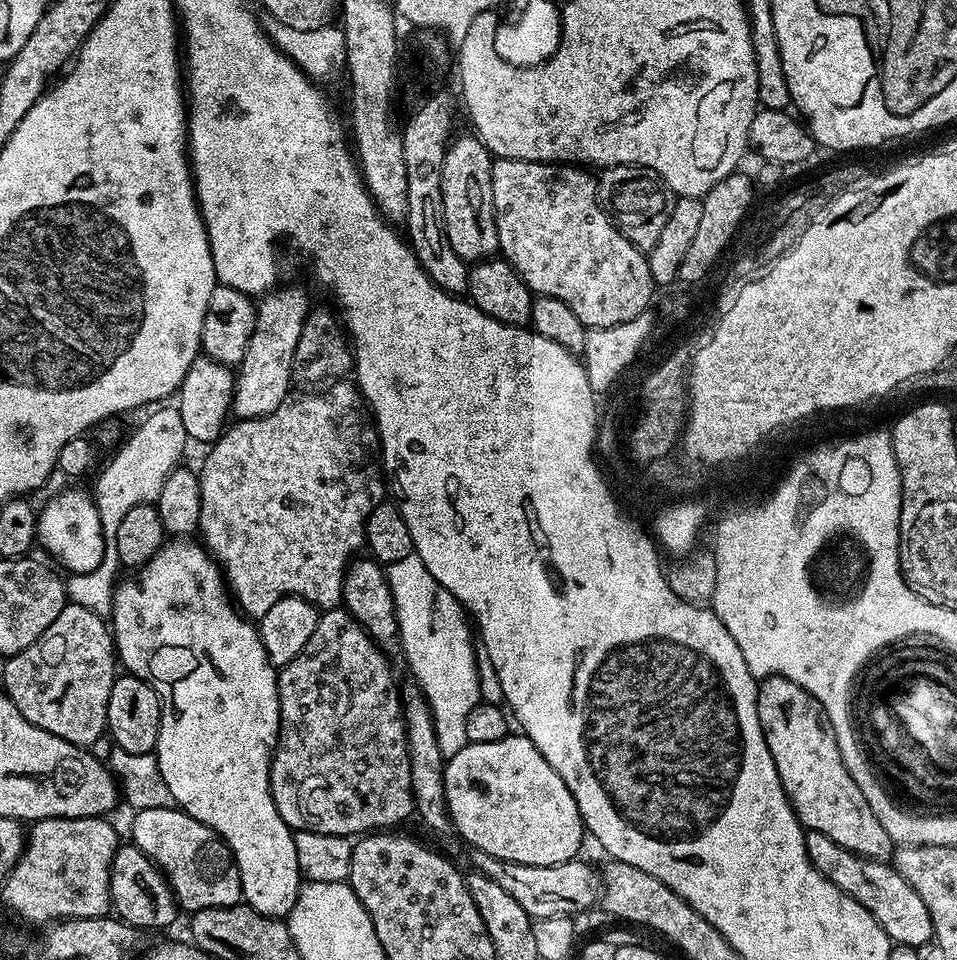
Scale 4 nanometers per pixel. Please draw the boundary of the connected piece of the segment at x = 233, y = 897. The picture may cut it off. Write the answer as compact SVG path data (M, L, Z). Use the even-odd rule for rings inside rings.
M179 807L170 809L140 810L132 817L132 836L131 843L135 844L147 854L164 873L168 879L168 885L176 896L177 905L186 910L185 913L191 914L198 910L207 908L225 908L241 903L242 882L240 881L240 871L236 865L236 860L232 857L232 852L221 836L216 835L212 829L207 828L198 818L190 814L181 812Z

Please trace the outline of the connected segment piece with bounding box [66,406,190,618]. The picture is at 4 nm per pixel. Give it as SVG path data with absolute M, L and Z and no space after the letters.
M156 406L152 412L132 433L128 436L128 441L124 445L121 443L115 449L112 461L100 472L100 477L96 480L96 488L91 489L93 500L96 502L98 518L102 522L102 534L104 535L104 557L102 562L94 570L86 574L72 574L67 577L66 587L68 589L68 599L78 606L86 606L94 614L105 618L112 615L112 596L116 593L118 575L116 568L121 567L118 558L118 550L115 541L118 534L118 526L124 520L125 515L134 506L143 504L155 504L158 494L162 494L162 486L166 478L175 468L181 467L184 451L190 447L184 423L176 406Z

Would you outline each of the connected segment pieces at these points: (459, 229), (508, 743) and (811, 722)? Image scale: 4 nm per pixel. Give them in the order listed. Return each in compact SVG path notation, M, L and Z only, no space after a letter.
M458 136L449 143L446 158L442 162L444 233L458 258L469 262L490 260L500 252L498 226L492 201L494 157L479 136Z
M509 734L498 742L468 743L458 754L447 757L444 766L444 793L452 827L471 847L499 860L526 866L554 866L577 859L580 843L586 840L584 820L580 817L574 794L562 782L558 770L542 758L534 742L523 734Z
M785 676L767 677L766 682L759 685L758 703L760 725L767 735L770 754L776 757L778 778L784 782L784 793L790 797L800 823L805 829L831 836L834 842L838 842L846 850L863 854L869 860L887 861L890 856L890 841L886 830L880 828L878 817L872 813L870 806L864 803L862 790L858 790L853 780L848 779L846 766L840 763L840 751L834 747L834 737L831 731L826 730L823 708L798 685L791 684Z

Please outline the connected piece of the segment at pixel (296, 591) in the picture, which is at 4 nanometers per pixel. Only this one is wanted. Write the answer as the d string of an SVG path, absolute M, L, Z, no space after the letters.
M341 378L329 383L323 390L301 392L304 392L301 396L289 394L282 402L282 406L278 406L278 410L270 414L253 420L236 420L233 428L225 427L215 443L207 449L209 452L204 460L204 469L199 469L198 472L202 498L199 535L204 535L202 537L204 547L208 549L212 559L219 564L236 607L249 618L264 616L266 610L270 610L270 606L274 606L274 602L278 602L282 596L300 596L318 610L341 607L344 599L344 572L359 553L356 551L365 547L364 527L366 518L370 518L370 510L374 510L374 506L378 506L386 496L386 480L382 475L382 464L376 453L378 444L374 439L374 428L370 423L370 416L366 411L360 389L355 383Z

